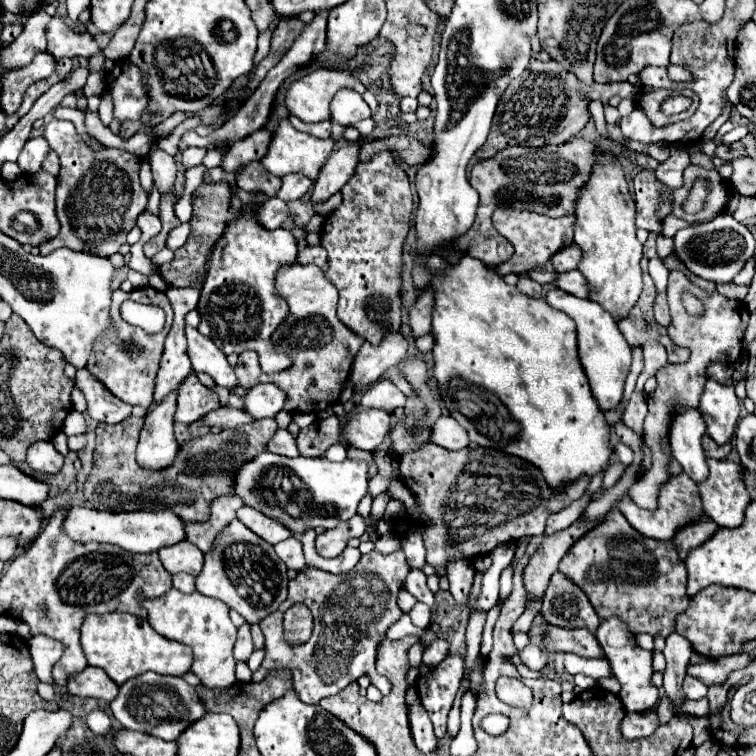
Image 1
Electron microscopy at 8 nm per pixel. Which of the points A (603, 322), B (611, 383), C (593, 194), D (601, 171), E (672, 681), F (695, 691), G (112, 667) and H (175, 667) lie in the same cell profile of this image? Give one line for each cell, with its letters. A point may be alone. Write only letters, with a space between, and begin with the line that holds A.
A B
C D
E
F
G H

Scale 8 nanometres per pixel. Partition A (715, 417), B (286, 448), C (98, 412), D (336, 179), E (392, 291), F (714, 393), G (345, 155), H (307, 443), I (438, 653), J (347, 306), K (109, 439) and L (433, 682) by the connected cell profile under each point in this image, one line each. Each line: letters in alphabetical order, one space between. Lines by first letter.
A F
B
C
D G
E J
H
I
K
L

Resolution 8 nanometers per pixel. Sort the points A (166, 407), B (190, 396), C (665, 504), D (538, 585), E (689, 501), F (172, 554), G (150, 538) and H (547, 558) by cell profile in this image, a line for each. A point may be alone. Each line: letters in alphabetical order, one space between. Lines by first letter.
A
B
C E
D H
F
G

